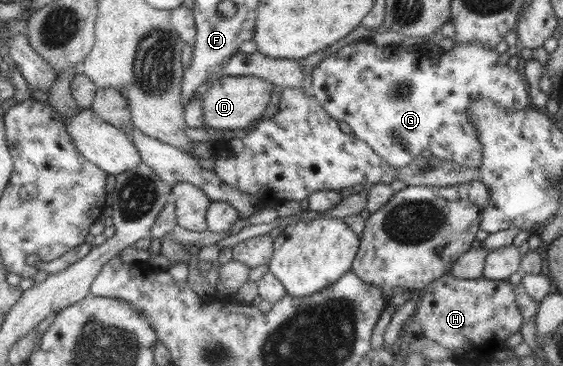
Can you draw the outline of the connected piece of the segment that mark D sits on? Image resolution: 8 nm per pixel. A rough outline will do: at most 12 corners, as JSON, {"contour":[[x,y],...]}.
{"contour":[[220,77],[202,97],[206,127],[252,127],[273,84]]}

